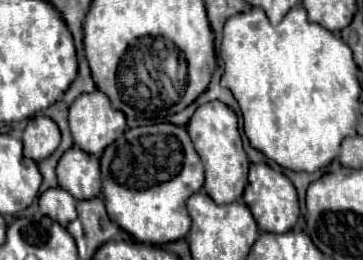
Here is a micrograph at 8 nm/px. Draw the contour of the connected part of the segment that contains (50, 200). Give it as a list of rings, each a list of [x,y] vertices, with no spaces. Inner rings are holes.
[[[50,188],[40,194],[40,212],[60,226],[68,226],[76,218],[76,200],[62,188]]]

